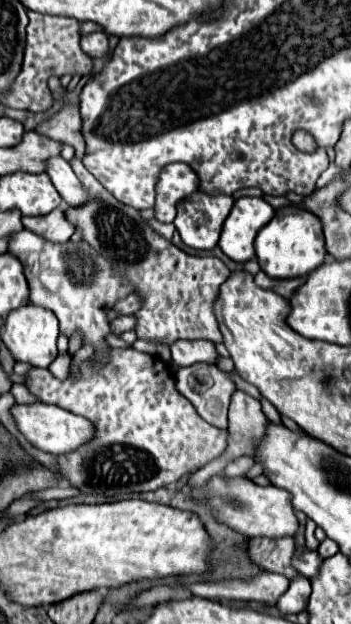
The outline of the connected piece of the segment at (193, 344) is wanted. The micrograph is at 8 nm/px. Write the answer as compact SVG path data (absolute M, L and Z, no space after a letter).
M175 341L171 347L173 367L189 367L193 363L217 363L219 353L211 341Z

